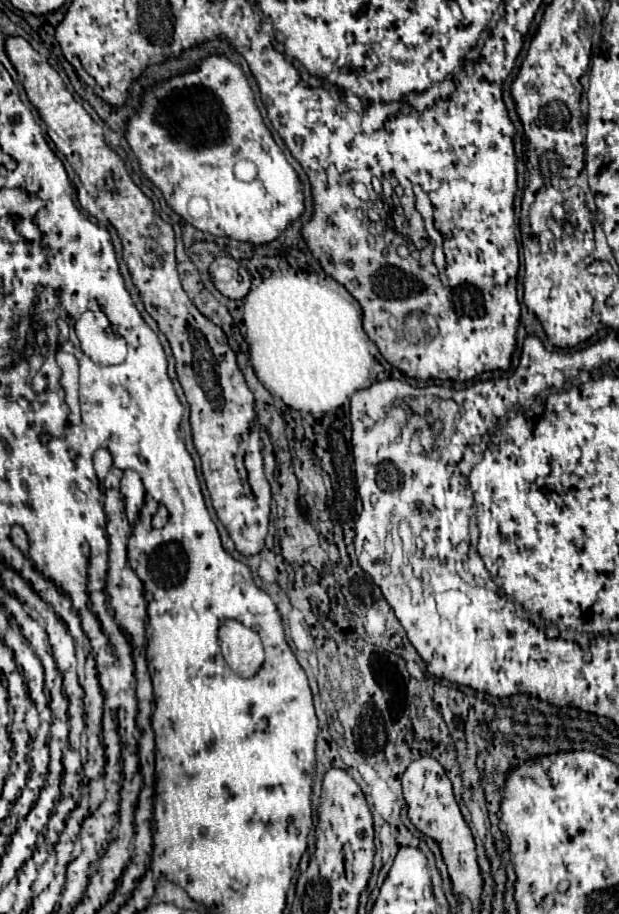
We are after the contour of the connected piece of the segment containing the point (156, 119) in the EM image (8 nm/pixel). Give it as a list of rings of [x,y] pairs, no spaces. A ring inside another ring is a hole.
[[[213,54],[199,62],[191,72],[175,74],[143,88],[139,108],[127,120],[127,144],[135,152],[145,178],[163,192],[167,206],[191,226],[213,236],[269,244],[305,212],[301,178],[265,126],[241,66],[223,54]],[[221,128],[225,128],[225,140],[207,144],[207,140],[221,136]],[[239,160],[255,162],[257,178],[253,182],[235,178],[233,166]],[[191,198],[207,200],[209,212],[203,218],[189,214]]]

